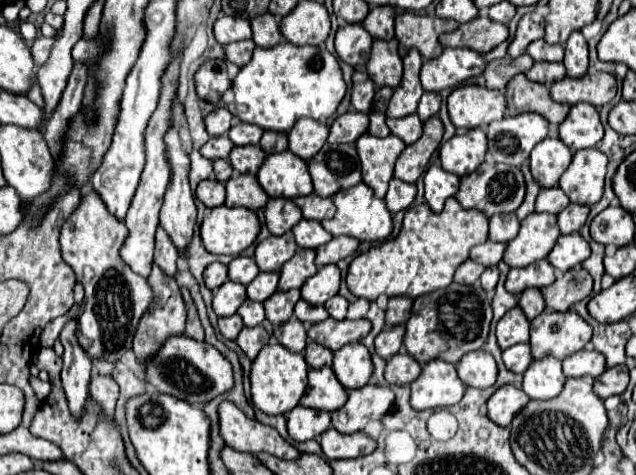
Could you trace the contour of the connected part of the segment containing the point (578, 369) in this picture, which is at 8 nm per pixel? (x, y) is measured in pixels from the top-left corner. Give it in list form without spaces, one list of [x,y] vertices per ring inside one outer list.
[[[581,350],[563,360],[563,374],[567,378],[579,378],[579,376],[601,376],[607,370],[605,356],[595,350]]]

